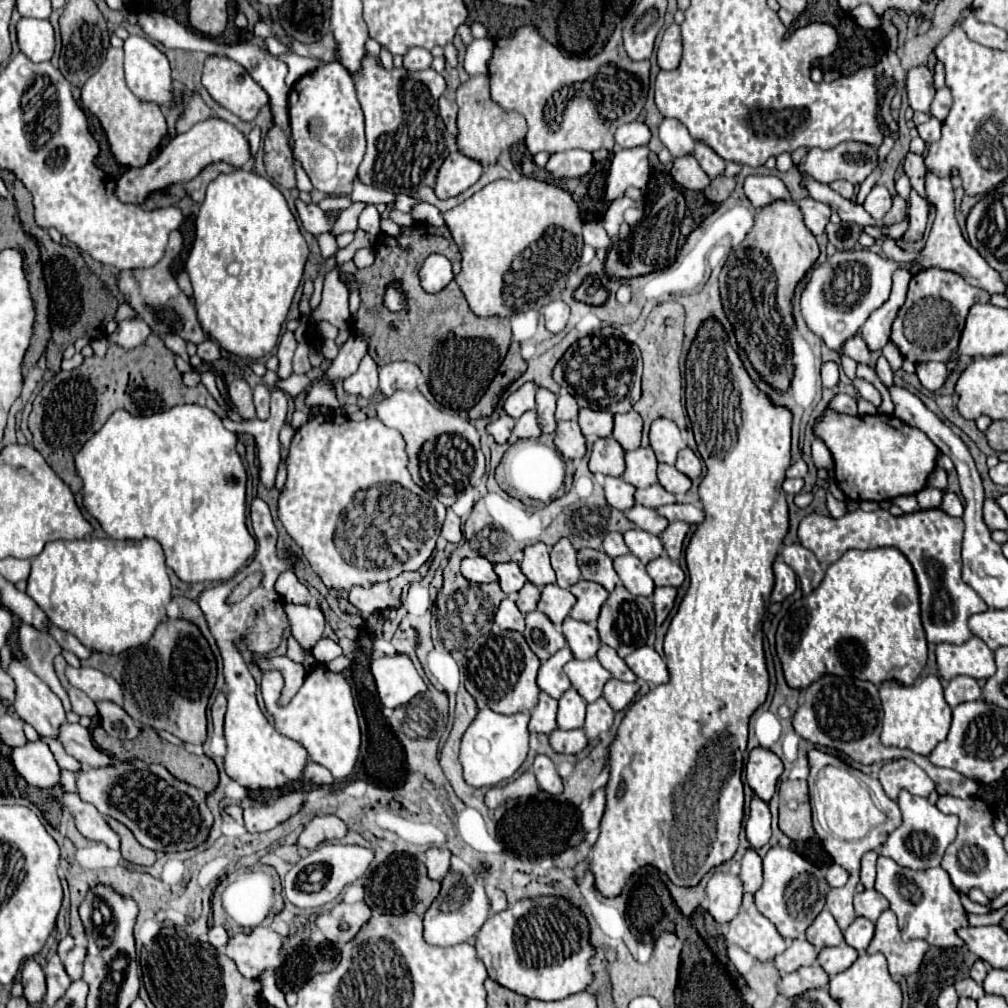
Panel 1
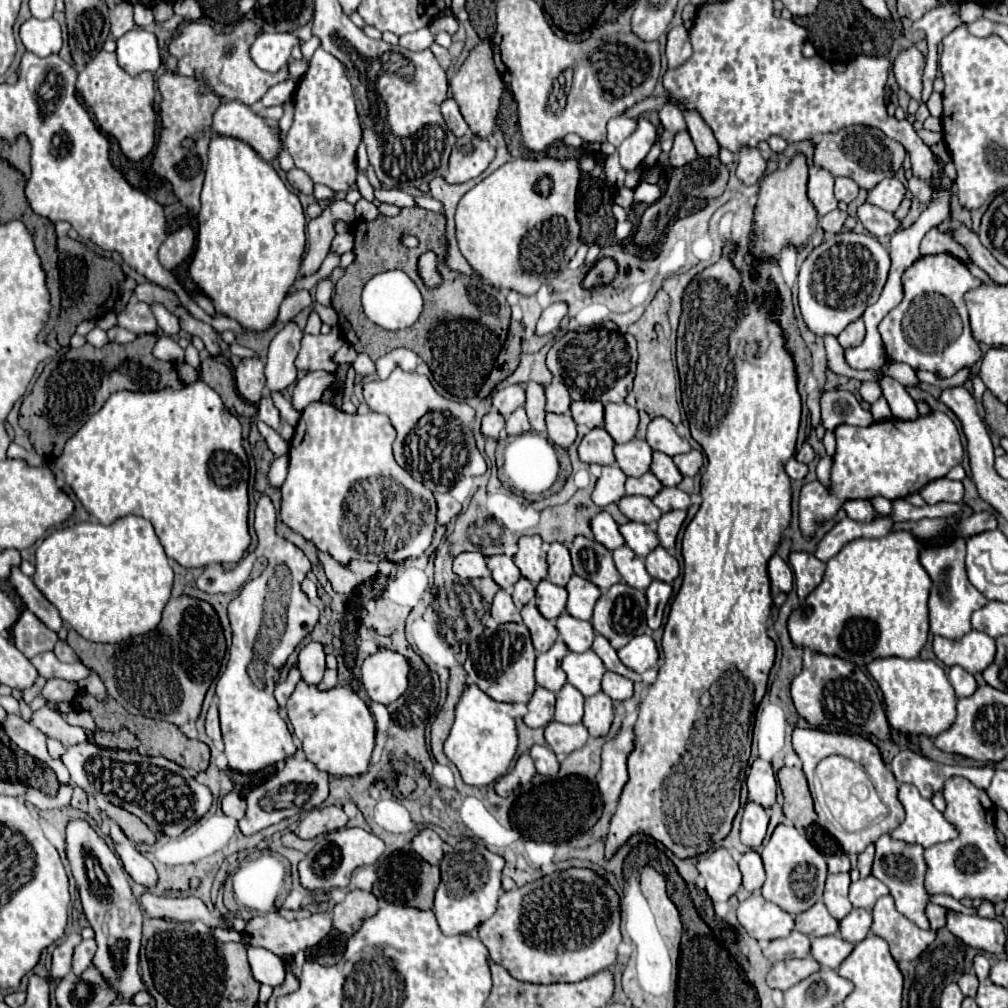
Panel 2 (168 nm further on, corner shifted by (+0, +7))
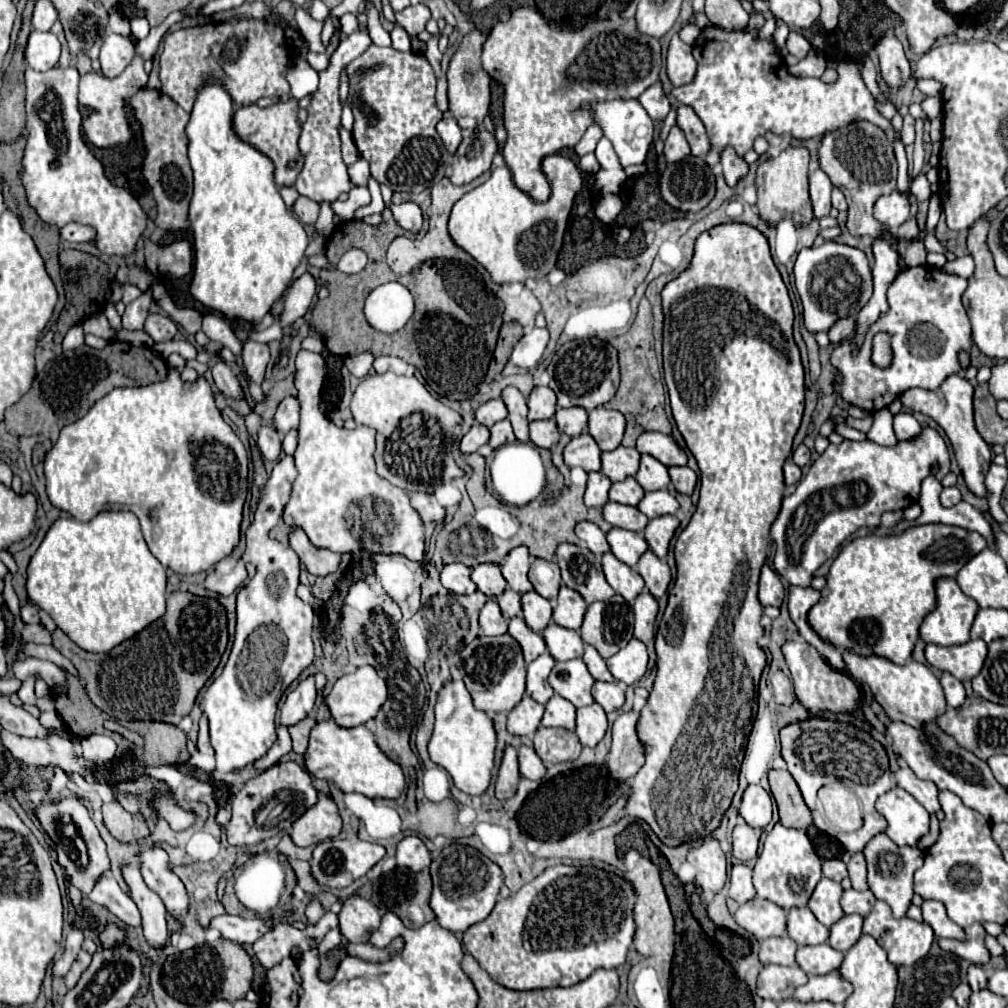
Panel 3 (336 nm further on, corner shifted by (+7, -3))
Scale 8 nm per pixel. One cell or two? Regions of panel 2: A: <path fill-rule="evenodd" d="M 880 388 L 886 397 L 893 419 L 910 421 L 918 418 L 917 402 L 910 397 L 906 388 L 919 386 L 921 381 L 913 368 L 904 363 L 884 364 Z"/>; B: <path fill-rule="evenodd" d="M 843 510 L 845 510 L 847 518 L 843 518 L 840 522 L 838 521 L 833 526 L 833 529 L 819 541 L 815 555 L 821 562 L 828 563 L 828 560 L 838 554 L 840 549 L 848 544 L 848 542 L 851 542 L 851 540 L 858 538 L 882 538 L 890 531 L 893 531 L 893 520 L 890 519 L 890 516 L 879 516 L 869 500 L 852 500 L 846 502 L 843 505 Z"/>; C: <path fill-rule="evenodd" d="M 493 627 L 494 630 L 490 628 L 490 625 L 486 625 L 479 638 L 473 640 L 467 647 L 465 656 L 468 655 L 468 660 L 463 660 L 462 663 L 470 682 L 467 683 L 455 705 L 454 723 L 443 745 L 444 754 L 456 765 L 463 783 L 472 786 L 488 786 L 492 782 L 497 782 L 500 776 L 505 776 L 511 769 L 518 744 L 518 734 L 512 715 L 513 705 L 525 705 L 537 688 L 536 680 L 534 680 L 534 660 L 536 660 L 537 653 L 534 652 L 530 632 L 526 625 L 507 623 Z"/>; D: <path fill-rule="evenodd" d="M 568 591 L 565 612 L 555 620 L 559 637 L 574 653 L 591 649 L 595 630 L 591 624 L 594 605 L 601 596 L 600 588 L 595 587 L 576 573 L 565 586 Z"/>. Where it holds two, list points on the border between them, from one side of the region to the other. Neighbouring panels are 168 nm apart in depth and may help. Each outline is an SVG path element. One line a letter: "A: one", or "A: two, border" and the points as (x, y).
A: two, border (883, 375), (893, 377), (905, 388)
B: two, border (880, 516), (872, 522), (862, 522), (847, 517)
C: two, border (470, 682), (475, 683), (492, 699), (513, 704)
D: two, border (565, 611), (574, 617), (590, 621)

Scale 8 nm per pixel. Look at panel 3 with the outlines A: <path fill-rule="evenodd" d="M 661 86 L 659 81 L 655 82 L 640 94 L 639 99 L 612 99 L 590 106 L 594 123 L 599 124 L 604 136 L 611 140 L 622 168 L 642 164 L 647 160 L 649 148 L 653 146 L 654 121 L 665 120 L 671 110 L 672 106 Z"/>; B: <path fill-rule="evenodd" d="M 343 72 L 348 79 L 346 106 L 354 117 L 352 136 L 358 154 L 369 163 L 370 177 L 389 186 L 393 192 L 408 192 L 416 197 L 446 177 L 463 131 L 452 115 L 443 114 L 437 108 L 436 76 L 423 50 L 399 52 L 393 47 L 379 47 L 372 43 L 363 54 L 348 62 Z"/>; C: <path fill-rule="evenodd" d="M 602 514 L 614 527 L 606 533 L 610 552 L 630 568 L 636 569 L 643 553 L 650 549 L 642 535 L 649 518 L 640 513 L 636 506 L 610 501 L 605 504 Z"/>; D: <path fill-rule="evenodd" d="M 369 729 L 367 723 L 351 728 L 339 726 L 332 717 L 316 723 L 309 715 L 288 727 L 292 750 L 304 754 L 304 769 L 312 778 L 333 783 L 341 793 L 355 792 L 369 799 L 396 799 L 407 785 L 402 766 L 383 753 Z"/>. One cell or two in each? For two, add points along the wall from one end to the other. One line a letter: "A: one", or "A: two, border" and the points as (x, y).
A: two, border (638, 99), (637, 101), (642, 108), (654, 120)
B: two, border (443, 114), (435, 124), (435, 129), (444, 147), (452, 154)
C: two, border (614, 527), (622, 527), (641, 533)
D: two, border (316, 723), (309, 731), (304, 753)

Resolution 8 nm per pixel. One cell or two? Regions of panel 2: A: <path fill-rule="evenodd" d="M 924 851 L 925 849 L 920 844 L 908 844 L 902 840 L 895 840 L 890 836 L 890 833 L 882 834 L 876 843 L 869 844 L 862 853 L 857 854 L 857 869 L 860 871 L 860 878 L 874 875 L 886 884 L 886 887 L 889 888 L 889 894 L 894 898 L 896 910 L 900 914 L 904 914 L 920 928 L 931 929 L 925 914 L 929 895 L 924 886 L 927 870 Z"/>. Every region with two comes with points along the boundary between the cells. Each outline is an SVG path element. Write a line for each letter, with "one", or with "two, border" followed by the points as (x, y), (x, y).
A: two, border (875, 843), (870, 870), (871, 874)

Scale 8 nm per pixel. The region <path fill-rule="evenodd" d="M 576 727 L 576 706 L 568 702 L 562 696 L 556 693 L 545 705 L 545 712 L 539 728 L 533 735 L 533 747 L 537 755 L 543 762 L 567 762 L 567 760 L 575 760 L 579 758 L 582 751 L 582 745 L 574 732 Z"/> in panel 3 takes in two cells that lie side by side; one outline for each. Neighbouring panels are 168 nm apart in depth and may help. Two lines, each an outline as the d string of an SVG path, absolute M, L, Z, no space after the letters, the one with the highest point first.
M555 693L545 705L541 725L546 728L574 730L576 727L576 706Z
M539 725L533 735L533 747L543 762L567 762L579 758L582 745L574 730Z

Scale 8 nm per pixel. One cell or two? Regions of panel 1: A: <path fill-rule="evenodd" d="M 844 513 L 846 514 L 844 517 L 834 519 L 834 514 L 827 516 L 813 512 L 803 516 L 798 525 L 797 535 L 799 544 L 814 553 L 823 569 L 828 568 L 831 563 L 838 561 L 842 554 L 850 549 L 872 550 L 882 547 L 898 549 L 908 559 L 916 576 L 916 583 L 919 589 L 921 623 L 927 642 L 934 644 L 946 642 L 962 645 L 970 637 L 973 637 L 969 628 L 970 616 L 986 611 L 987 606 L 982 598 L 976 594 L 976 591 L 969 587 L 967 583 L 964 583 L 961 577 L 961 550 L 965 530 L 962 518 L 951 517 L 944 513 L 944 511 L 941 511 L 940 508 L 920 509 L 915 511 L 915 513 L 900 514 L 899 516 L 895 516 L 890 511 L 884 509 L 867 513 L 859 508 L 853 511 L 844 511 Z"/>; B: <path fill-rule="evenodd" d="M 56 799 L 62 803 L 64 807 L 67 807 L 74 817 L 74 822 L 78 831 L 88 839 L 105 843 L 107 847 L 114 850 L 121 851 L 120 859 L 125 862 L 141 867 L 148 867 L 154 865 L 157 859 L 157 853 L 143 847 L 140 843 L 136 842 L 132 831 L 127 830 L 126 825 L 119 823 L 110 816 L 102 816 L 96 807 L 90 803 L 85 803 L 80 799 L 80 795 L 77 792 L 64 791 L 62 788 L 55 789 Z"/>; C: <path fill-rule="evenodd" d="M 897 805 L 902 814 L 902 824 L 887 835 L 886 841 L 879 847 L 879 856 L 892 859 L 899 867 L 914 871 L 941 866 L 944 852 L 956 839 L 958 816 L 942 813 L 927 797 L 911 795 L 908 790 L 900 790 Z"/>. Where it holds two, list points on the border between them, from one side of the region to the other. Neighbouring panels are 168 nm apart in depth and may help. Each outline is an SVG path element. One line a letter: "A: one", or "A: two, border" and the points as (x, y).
A: one
B: two, border (105, 816), (105, 822), (119, 839), (119, 849)
C: one

